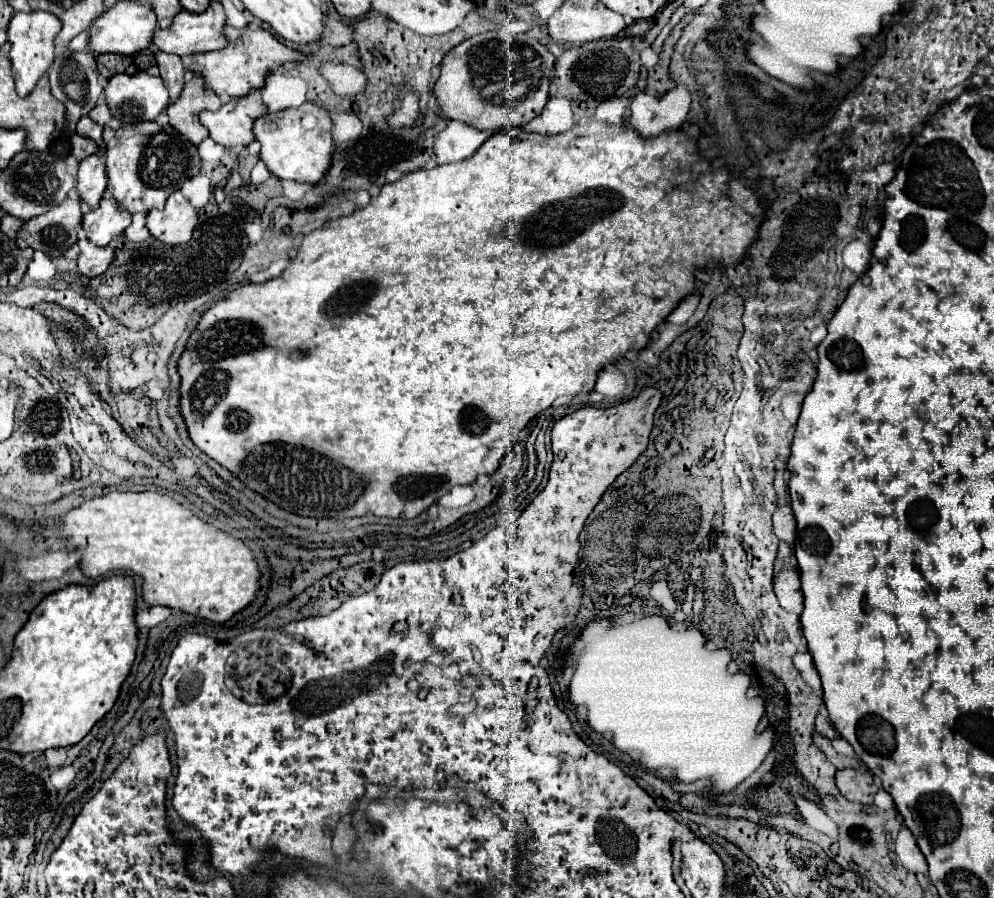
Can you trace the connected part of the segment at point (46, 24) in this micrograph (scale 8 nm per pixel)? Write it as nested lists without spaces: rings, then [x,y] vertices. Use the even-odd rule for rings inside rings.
[[[16,12],[10,20],[8,28],[8,42],[10,42],[10,62],[12,74],[16,82],[16,92],[20,98],[26,98],[36,82],[48,72],[56,54],[54,54],[54,38],[60,32],[60,20],[50,12]]]

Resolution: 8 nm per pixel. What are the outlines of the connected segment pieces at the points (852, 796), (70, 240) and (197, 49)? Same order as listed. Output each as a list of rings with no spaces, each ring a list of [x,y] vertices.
[[[854,768],[838,770],[836,772],[836,786],[848,800],[854,800],[860,804],[872,804],[874,794],[878,790],[870,772],[858,772]]]
[[[66,198],[46,214],[30,218],[18,230],[18,246],[40,250],[48,256],[62,256],[76,240],[82,228],[82,210],[78,198]]]
[[[212,2],[212,6],[206,12],[202,12],[202,14],[192,14],[192,12],[182,10],[178,16],[174,16],[170,28],[154,30],[152,44],[158,50],[168,52],[168,54],[176,54],[176,56],[188,56],[188,54],[220,50],[220,48],[226,46],[226,38],[222,36],[224,22],[226,22],[226,16],[224,16],[222,2]]]

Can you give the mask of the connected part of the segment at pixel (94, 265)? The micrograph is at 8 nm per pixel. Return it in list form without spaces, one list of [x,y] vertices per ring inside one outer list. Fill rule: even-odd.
[[[80,238],[78,246],[80,246],[80,254],[78,254],[78,268],[76,270],[80,274],[94,278],[94,276],[100,276],[108,270],[110,262],[112,262],[112,248],[110,246],[98,248],[98,246],[90,244],[90,240],[86,240],[86,238]]]

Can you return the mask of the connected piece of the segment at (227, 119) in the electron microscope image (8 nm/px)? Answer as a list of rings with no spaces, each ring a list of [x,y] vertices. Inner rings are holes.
[[[252,90],[242,98],[230,98],[216,112],[204,112],[200,116],[200,122],[206,126],[210,138],[216,144],[222,144],[226,148],[238,144],[248,146],[254,140],[254,120],[266,112],[268,108],[262,102],[260,90]]]

